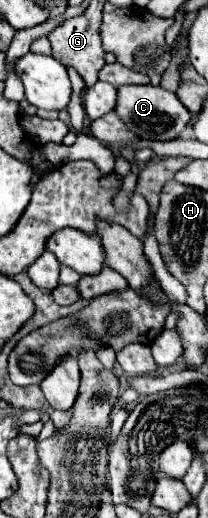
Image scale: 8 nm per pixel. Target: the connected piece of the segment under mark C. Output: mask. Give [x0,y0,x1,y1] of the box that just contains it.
[115,84,191,140]

